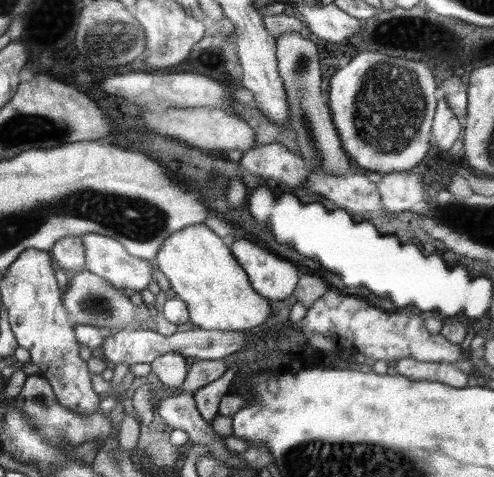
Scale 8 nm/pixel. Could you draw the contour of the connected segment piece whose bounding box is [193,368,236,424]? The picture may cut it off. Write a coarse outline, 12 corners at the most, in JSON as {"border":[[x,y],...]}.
{"border":[[236,370],[193,392],[196,409],[208,421],[218,415],[222,396],[229,393]]}

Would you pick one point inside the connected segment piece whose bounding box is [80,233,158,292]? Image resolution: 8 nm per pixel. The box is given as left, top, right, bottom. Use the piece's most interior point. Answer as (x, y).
(107, 258)

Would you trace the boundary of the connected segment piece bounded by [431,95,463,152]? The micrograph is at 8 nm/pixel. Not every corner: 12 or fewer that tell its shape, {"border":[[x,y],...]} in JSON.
{"border":[[439,95],[431,128],[435,144],[448,152],[462,125]]}

